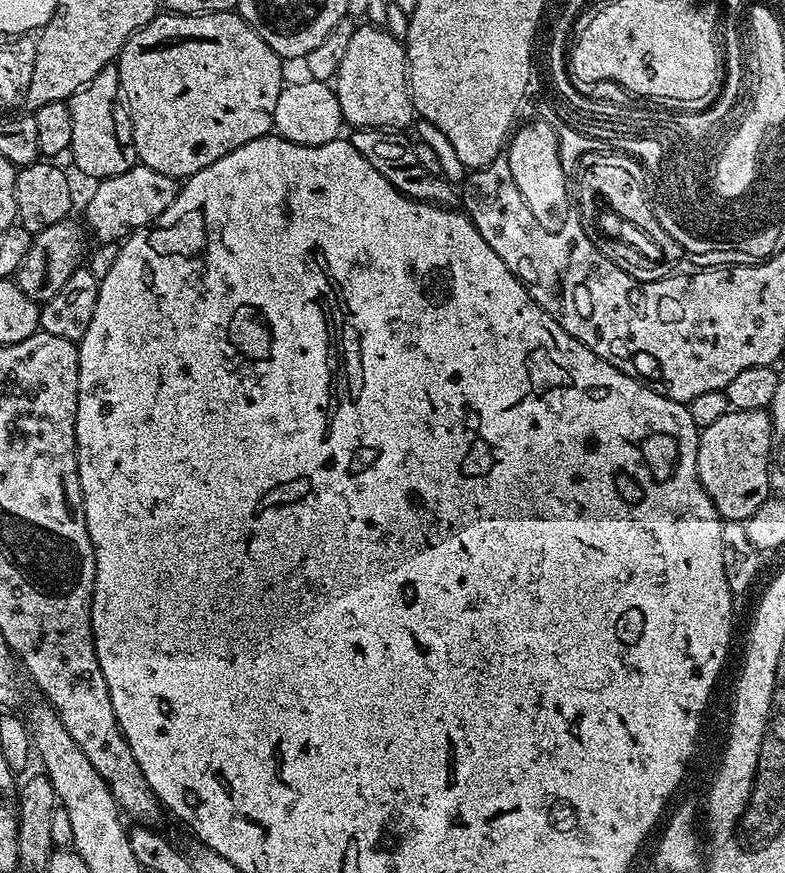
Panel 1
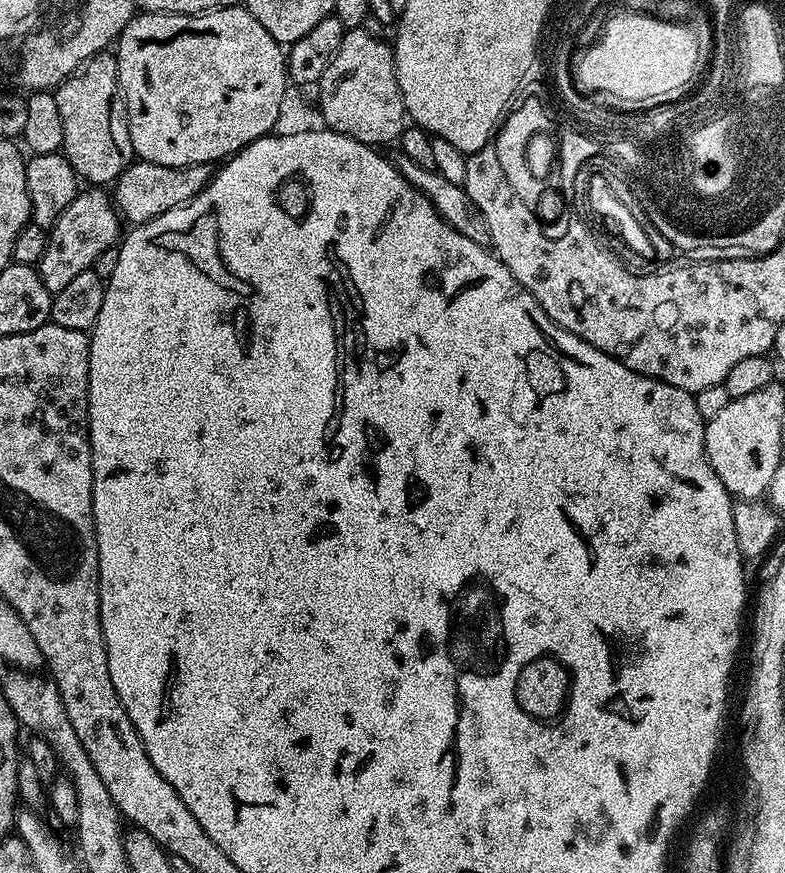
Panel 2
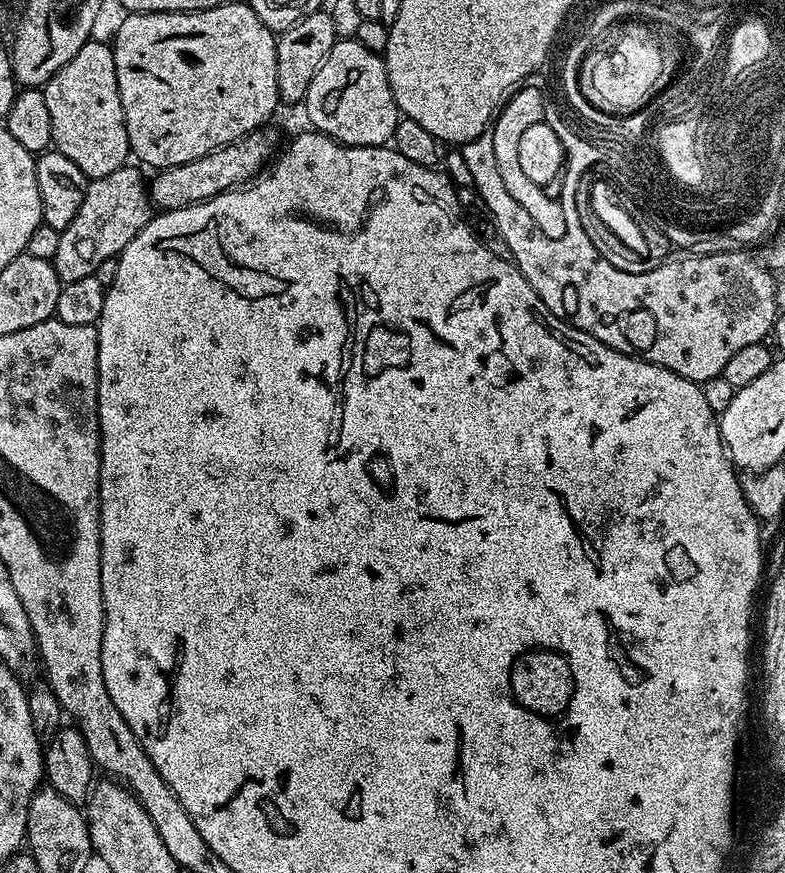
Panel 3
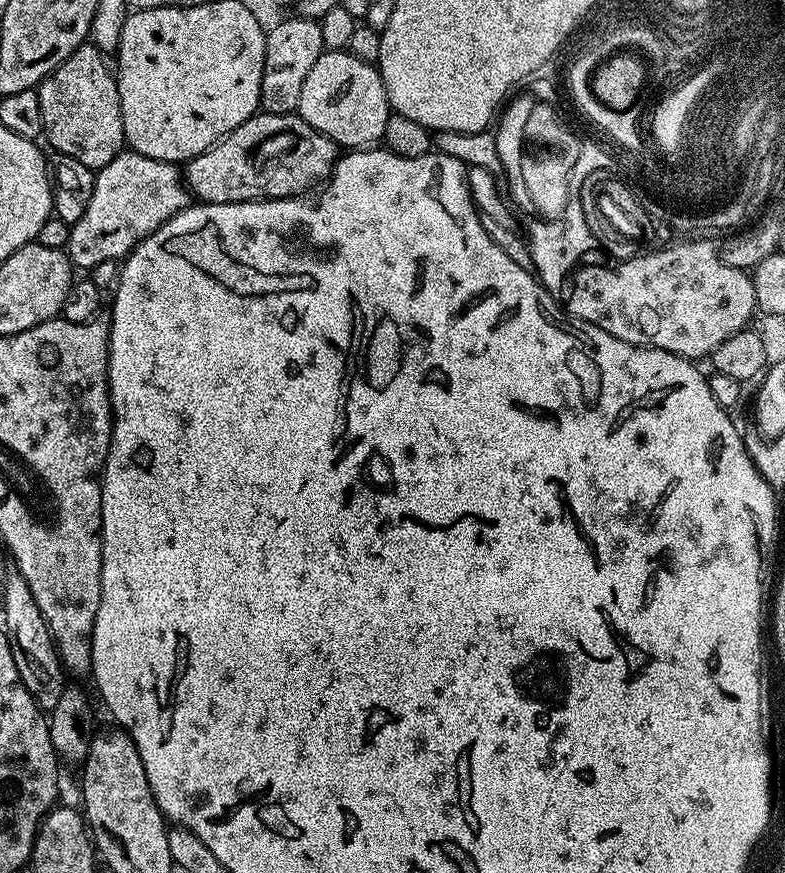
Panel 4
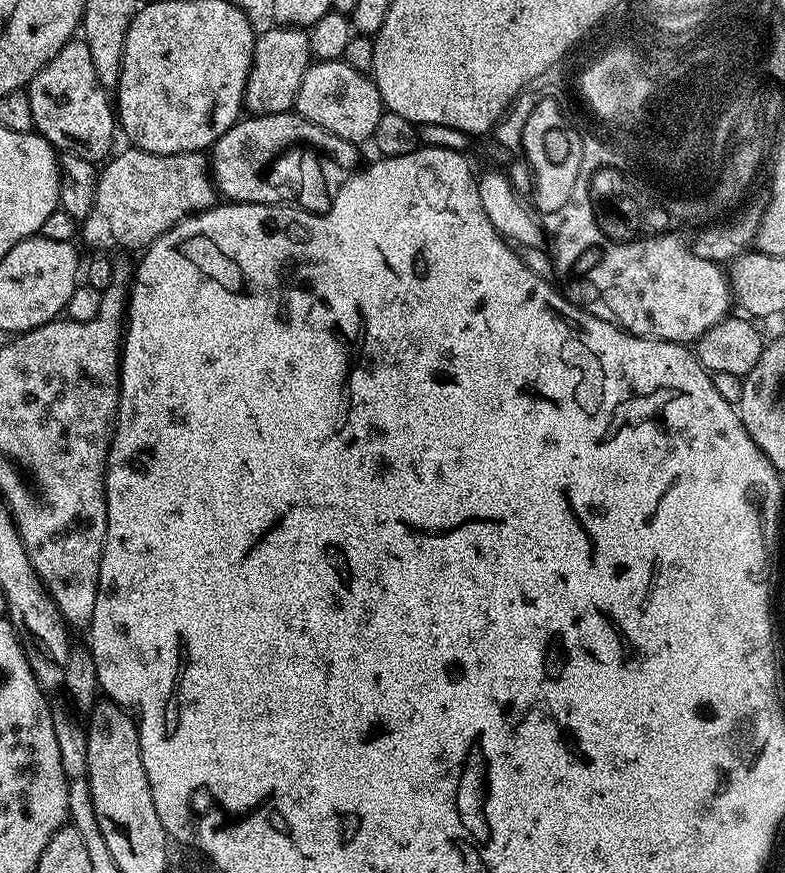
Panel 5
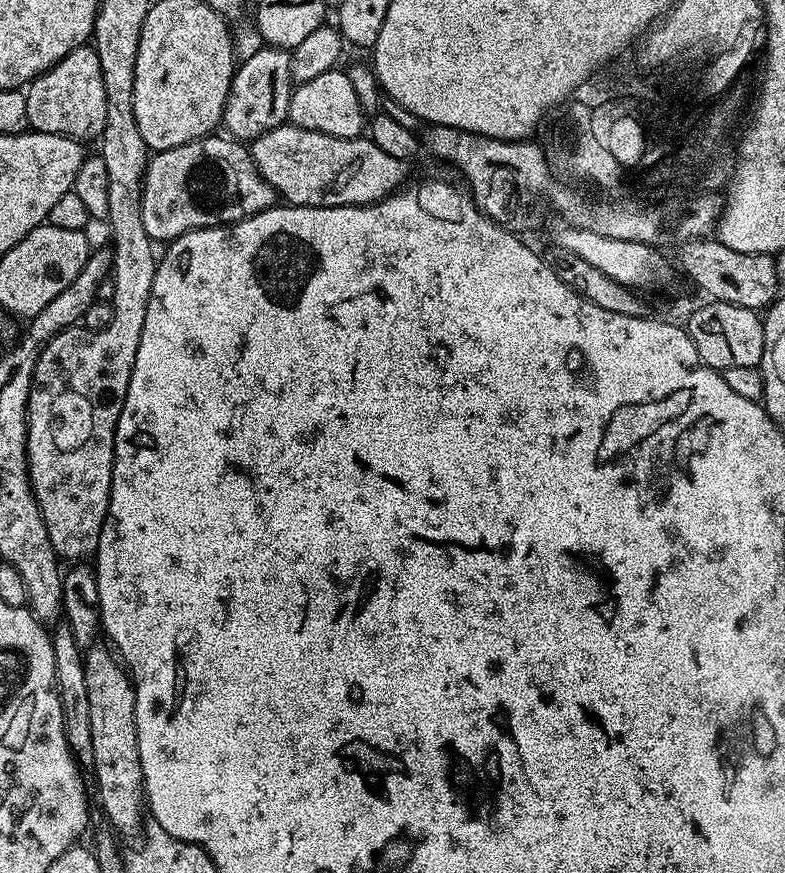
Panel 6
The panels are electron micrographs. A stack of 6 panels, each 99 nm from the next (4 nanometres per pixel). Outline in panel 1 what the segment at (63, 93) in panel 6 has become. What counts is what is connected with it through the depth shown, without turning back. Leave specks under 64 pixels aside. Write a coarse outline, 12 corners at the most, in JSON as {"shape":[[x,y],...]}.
{"shape":[[120,69],[68,97],[70,157],[99,182],[137,164]]}

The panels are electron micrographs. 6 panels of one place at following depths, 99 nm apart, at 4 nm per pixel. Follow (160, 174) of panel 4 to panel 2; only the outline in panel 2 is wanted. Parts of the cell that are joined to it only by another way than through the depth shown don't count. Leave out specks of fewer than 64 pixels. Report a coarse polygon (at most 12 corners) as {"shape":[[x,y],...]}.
{"shape":[[92,186],[48,232],[38,271],[56,293],[121,239],[111,195]]}

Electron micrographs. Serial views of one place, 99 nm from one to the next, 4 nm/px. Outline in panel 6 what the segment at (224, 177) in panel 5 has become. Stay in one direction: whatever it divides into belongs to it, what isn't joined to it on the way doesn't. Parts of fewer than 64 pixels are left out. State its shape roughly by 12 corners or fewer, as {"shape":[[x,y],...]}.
{"shape":[[287,122],[252,161],[298,208],[377,204],[409,165]]}

